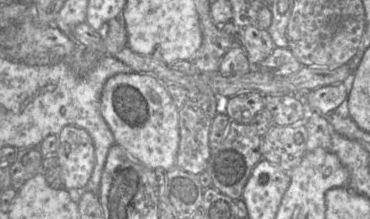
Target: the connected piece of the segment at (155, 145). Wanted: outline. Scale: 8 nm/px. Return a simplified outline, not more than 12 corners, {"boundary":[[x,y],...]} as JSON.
{"boundary":[[110,77],[100,112],[134,160],[176,167],[179,110],[166,85]]}

